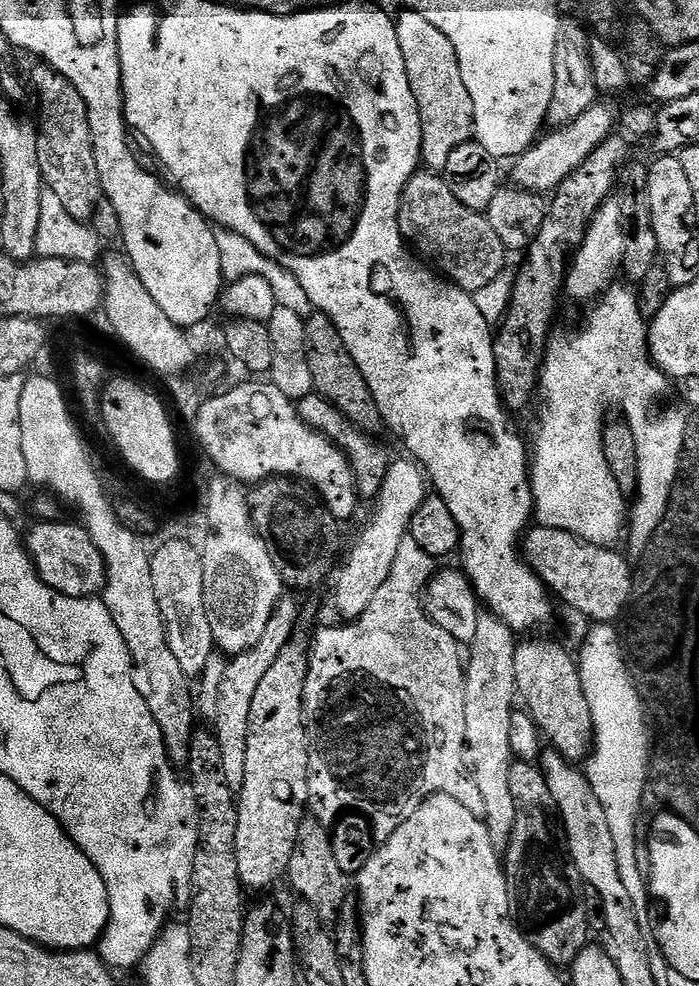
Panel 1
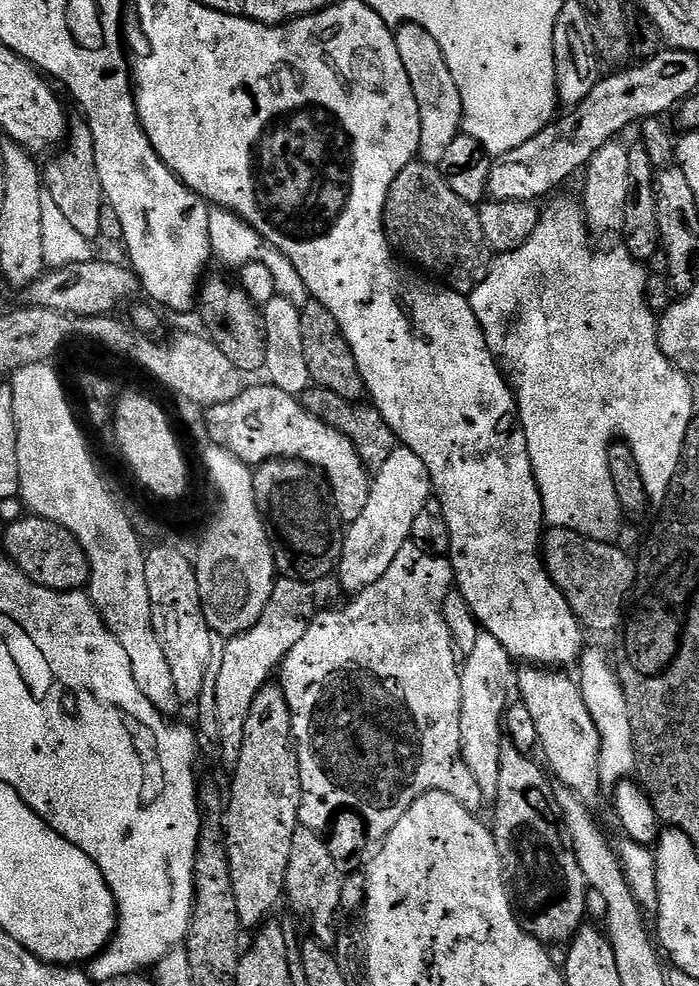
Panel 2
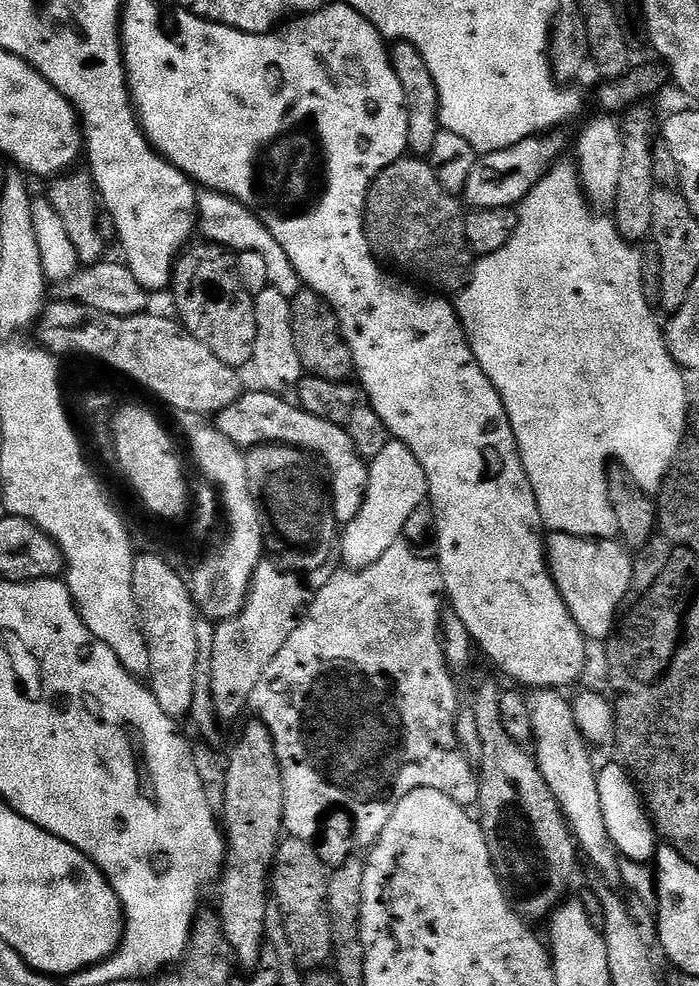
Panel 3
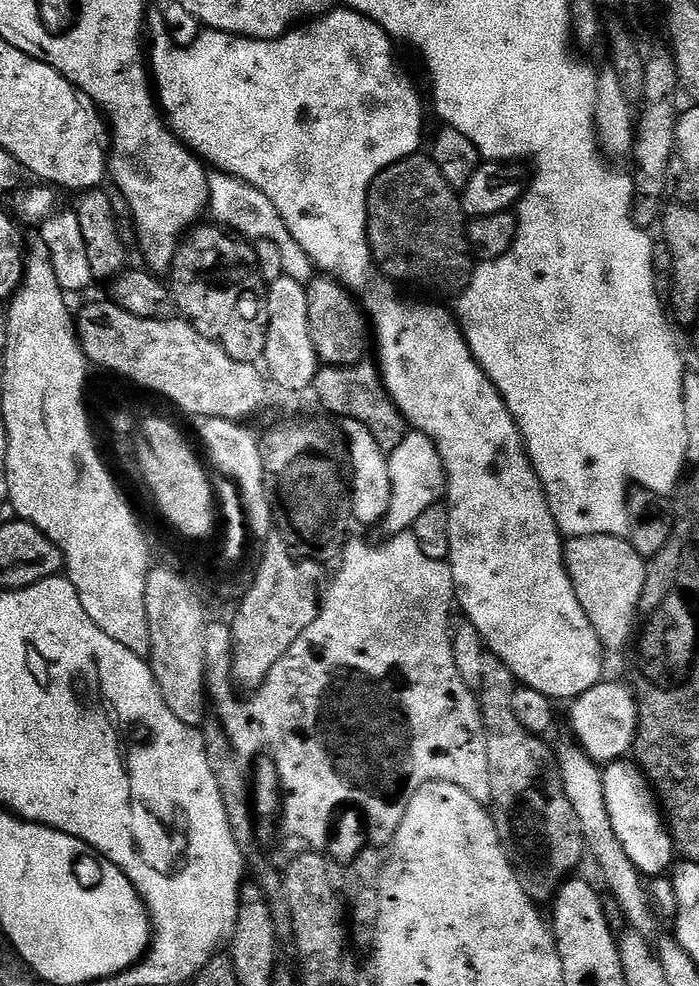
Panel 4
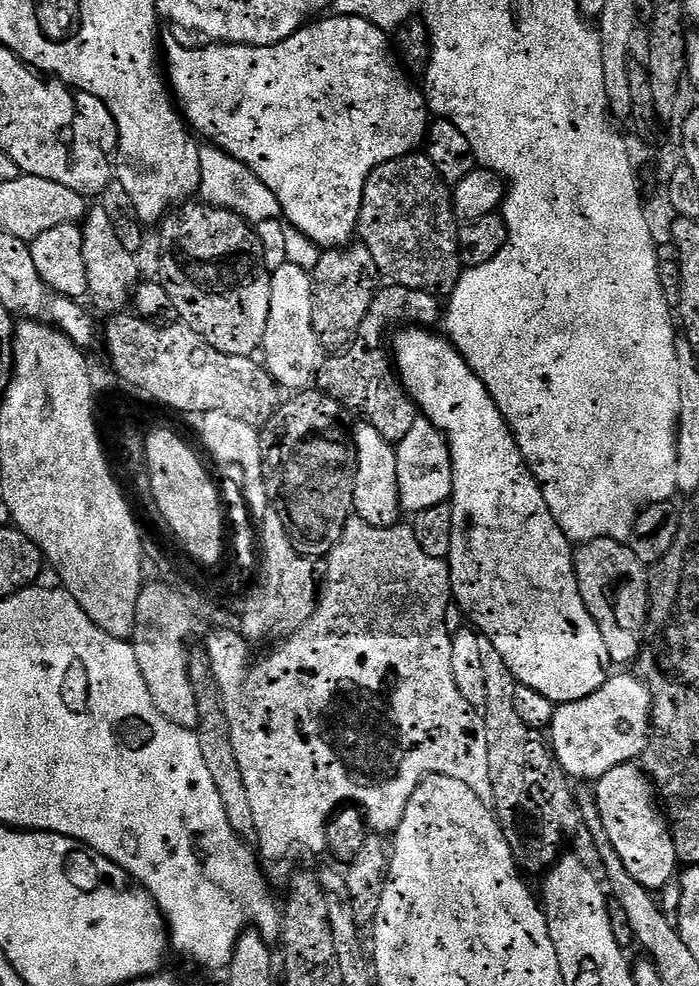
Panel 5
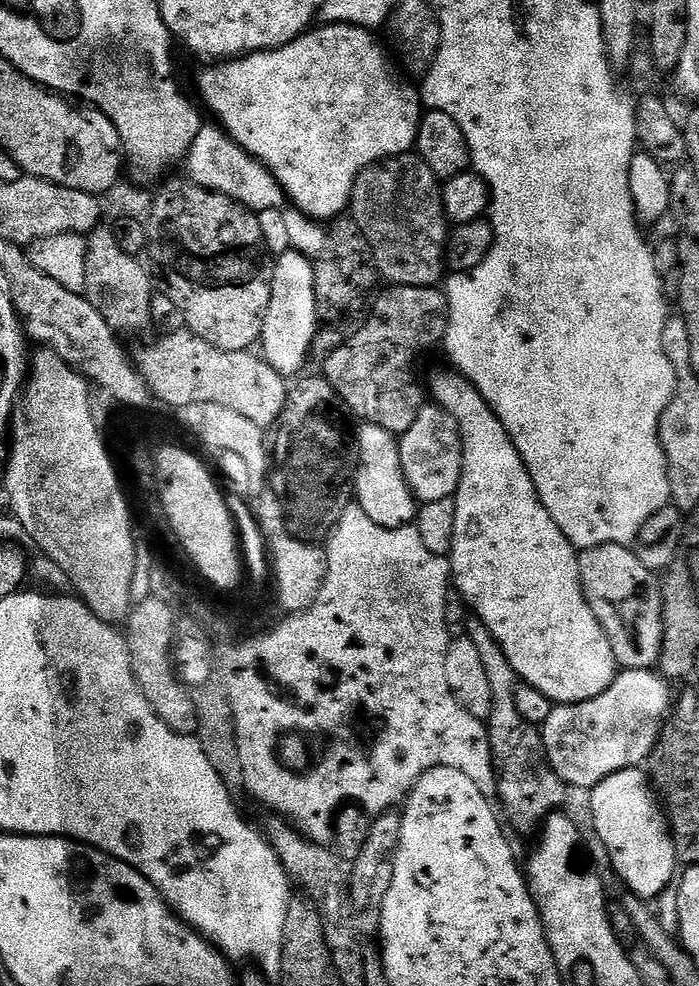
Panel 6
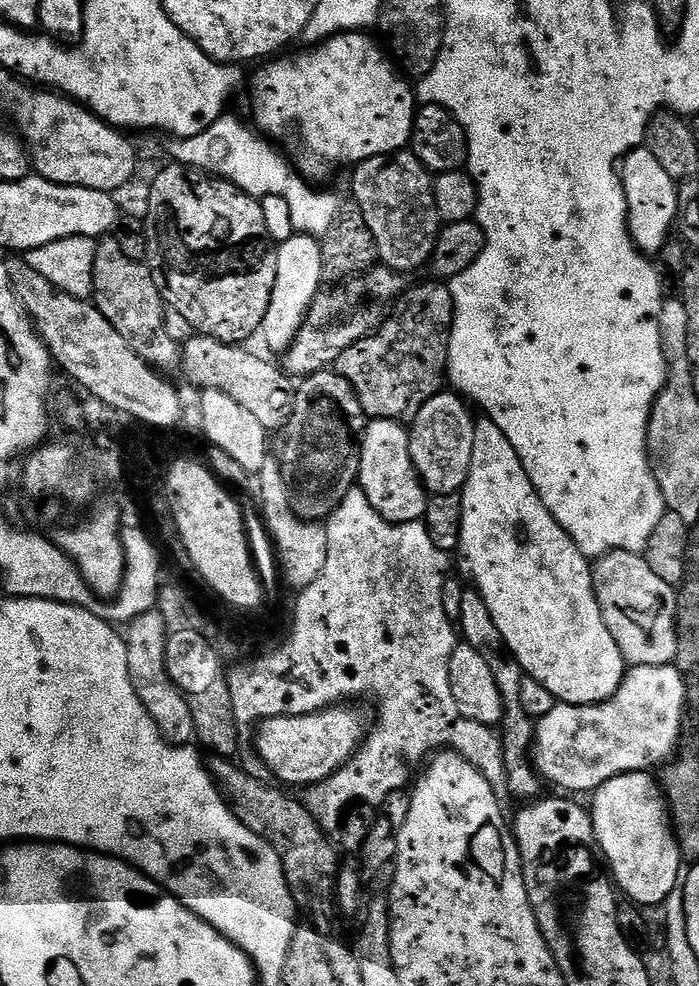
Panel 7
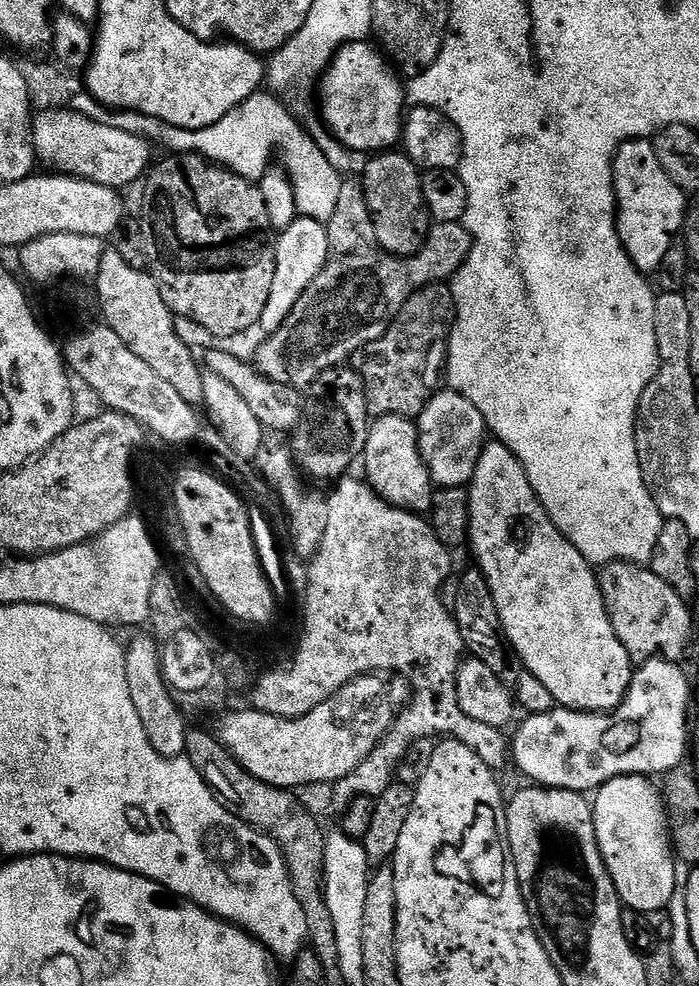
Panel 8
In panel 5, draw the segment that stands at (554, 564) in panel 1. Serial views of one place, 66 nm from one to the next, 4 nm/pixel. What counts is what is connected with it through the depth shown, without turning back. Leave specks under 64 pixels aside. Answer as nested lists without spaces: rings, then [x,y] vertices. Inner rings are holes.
[[[587,540],[575,549],[574,559],[582,602],[586,602],[586,610],[590,610],[598,630],[602,630],[602,638],[606,638],[609,661],[613,665],[631,665],[646,643],[649,569],[634,555],[627,543],[618,540]]]

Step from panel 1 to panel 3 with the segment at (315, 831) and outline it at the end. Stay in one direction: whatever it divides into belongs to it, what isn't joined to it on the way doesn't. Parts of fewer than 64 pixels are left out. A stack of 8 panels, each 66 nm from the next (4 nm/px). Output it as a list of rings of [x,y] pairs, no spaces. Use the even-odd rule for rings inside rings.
[[[288,838],[283,841],[274,866],[272,880],[274,901],[284,915],[286,934],[297,951],[301,965],[324,966],[333,959],[332,910],[328,886],[329,869],[322,862],[317,845],[306,840]]]

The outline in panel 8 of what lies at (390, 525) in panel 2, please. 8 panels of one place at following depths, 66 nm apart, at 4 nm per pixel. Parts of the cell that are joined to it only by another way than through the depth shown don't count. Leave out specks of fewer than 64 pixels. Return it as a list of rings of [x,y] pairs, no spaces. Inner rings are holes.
[[[440,390],[421,410],[415,426],[420,453],[428,472],[432,475],[433,485],[437,489],[471,485],[478,458],[490,436],[488,425],[484,423],[482,414],[478,414],[478,406],[462,398],[462,394]]]

